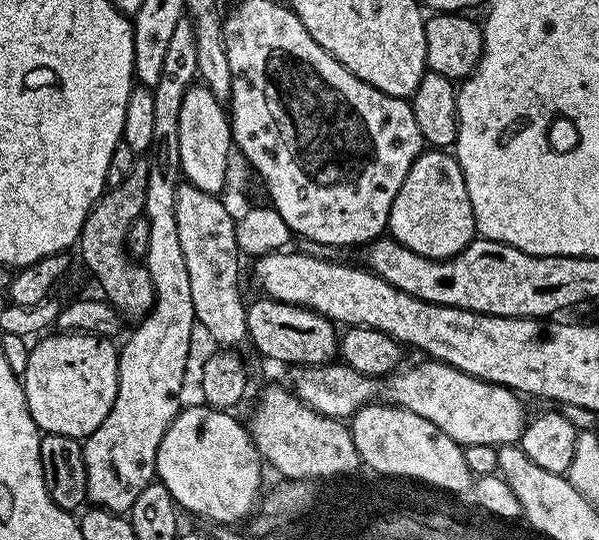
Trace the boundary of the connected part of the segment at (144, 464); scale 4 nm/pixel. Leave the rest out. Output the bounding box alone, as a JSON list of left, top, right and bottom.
[83,18,198,514]

